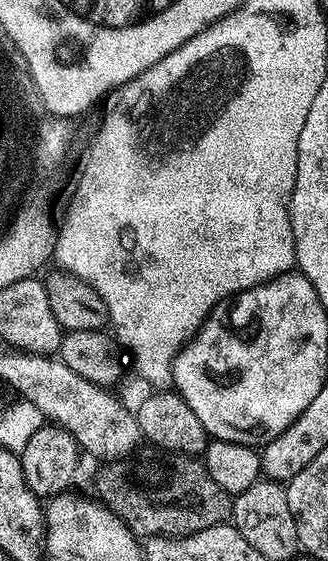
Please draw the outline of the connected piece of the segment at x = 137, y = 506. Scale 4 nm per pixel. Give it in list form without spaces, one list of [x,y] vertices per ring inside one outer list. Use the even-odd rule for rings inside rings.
[[[151,451],[148,457],[138,457],[104,464],[104,469],[95,477],[98,498],[130,527],[136,537],[146,539],[182,530],[179,528],[187,521],[187,513],[183,509],[195,508],[195,517],[203,527],[222,525],[232,516],[232,498],[221,487],[217,487],[217,483],[213,483],[207,466],[199,457],[187,457],[183,453],[166,451]]]

